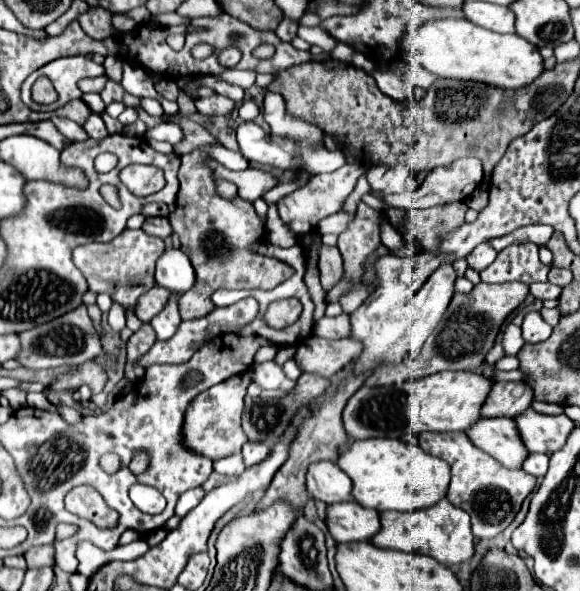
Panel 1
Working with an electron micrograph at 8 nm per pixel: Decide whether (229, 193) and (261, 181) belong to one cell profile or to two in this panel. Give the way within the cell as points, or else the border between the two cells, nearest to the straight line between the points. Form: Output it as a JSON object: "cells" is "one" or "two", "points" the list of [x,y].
{"cells":"two","points":[[215,173],[222,179],[228,180],[229,182],[232,182],[233,184],[237,185],[238,197]]}

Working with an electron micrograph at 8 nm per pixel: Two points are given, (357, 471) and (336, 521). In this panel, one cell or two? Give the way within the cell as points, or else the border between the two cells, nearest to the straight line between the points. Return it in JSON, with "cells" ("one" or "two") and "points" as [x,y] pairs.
{"cells":"two","points":[[352,499],[355,499],[359,504],[361,504],[361,506],[364,506],[368,509],[376,510],[380,513]]}

